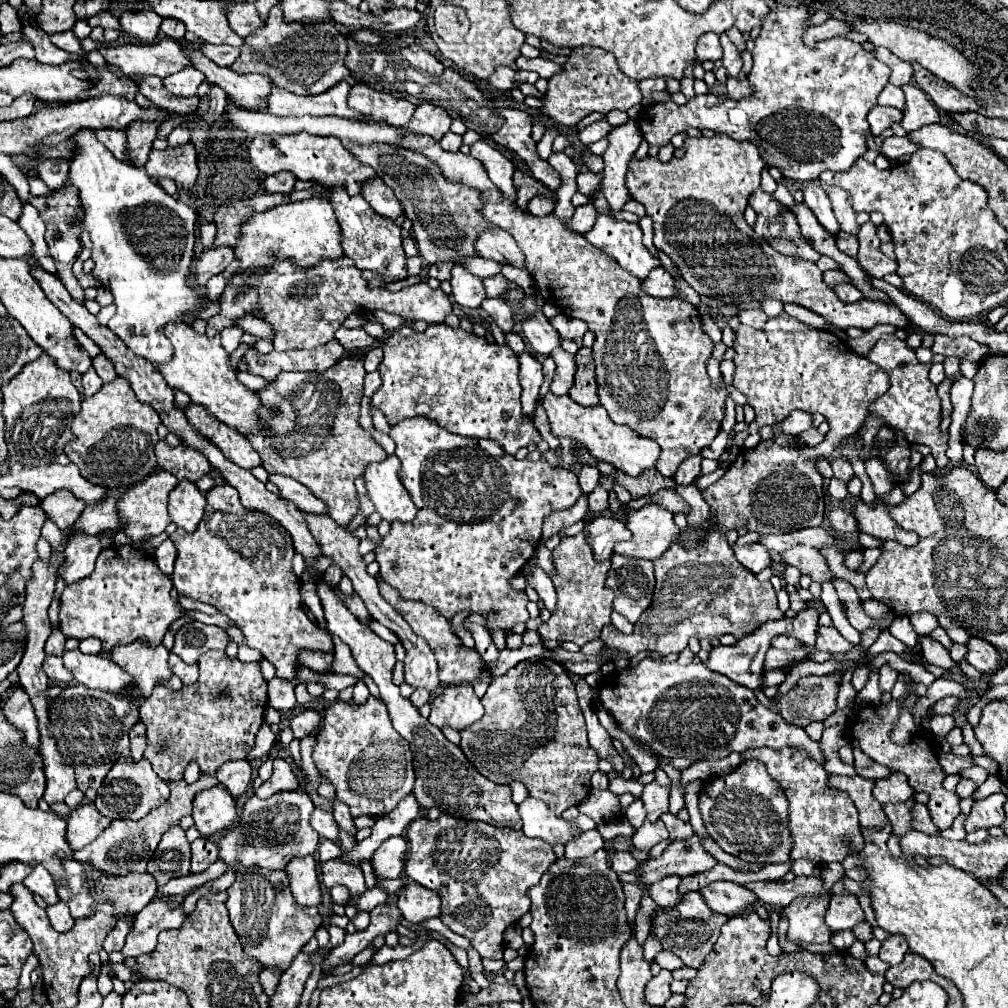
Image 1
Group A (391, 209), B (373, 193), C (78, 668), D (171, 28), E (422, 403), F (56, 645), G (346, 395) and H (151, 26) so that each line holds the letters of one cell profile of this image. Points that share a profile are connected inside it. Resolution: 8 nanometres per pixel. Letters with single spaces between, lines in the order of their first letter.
A B
C
D
E
F
G
H

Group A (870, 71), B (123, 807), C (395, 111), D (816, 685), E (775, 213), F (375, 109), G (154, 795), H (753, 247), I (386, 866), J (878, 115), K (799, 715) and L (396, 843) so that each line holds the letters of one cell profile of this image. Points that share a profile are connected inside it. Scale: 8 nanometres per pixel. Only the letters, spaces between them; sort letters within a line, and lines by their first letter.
A
B G
C F
D K
E
H
I L
J

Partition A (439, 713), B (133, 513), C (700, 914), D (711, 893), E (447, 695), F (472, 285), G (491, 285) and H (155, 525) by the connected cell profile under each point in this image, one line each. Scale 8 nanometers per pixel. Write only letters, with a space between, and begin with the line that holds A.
A E
B H
C
D
F
G

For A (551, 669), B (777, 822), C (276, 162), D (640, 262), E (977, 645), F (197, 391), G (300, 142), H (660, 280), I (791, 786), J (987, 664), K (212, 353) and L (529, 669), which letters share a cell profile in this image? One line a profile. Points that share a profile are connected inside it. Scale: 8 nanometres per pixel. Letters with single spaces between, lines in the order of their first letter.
A L
B
C G
D
E J
F K
H
I

